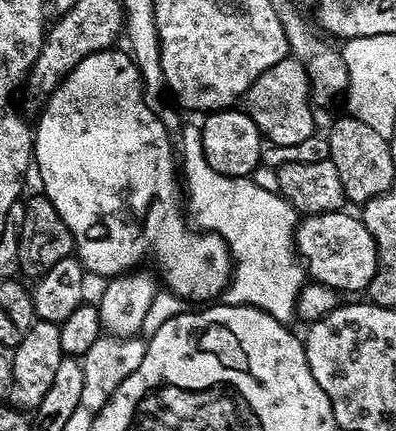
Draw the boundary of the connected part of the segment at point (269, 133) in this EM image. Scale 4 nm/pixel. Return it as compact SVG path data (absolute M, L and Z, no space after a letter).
M288 56L267 68L245 96L245 111L261 131L262 138L277 146L295 145L316 132L307 71L297 58Z

